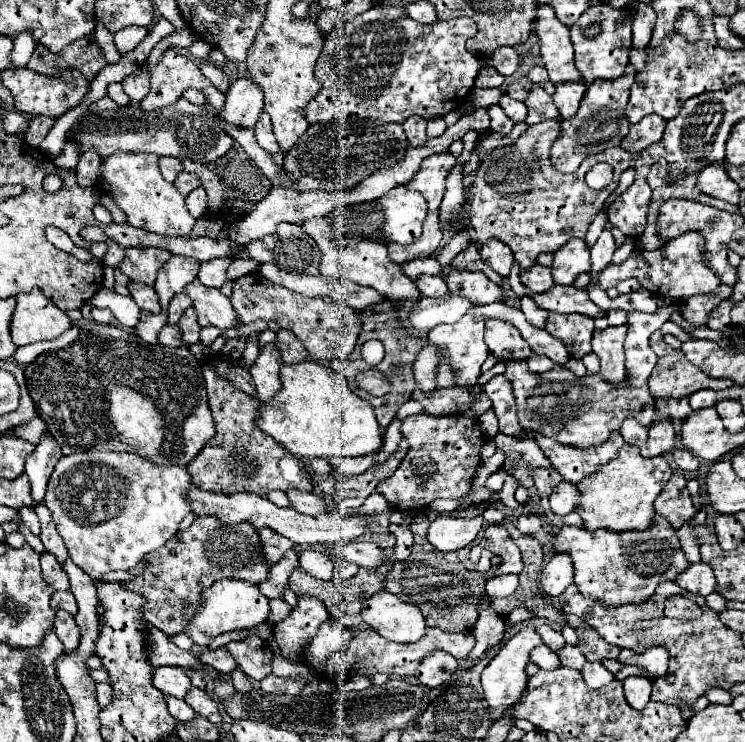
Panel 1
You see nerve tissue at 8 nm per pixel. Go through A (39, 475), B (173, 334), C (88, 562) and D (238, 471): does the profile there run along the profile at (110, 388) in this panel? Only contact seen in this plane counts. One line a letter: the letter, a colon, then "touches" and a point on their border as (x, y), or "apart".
A: touches (56, 441)
B: touches (171, 346)
C: touches (132, 452)
D: touches (209, 410)

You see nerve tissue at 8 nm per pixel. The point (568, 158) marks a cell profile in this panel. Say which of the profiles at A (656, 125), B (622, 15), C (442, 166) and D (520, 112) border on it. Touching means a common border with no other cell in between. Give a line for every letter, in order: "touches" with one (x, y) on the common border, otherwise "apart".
A: touches (625, 135)
B: touches (610, 79)
C: apart
D: apart

